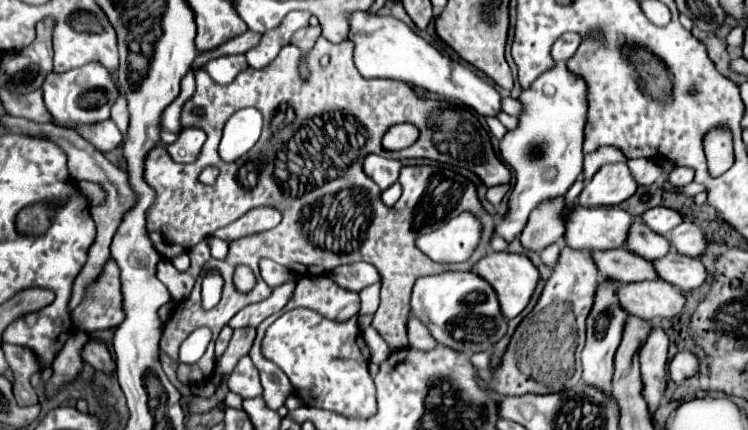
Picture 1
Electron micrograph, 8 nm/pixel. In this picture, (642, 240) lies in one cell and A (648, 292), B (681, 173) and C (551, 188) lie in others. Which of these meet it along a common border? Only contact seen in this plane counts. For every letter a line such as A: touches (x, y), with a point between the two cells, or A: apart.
A: apart
B: apart
C: apart

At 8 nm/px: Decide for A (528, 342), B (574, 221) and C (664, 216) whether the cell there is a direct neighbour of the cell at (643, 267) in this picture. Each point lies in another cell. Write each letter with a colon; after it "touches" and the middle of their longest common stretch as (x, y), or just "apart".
A: touches (596, 265)
B: touches (610, 249)
C: apart

